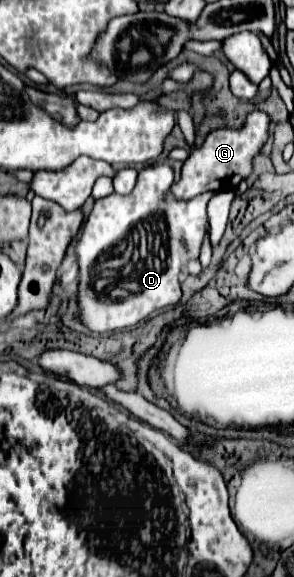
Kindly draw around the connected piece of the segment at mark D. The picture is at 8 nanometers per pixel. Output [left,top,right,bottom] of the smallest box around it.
[76,163,212,335]

